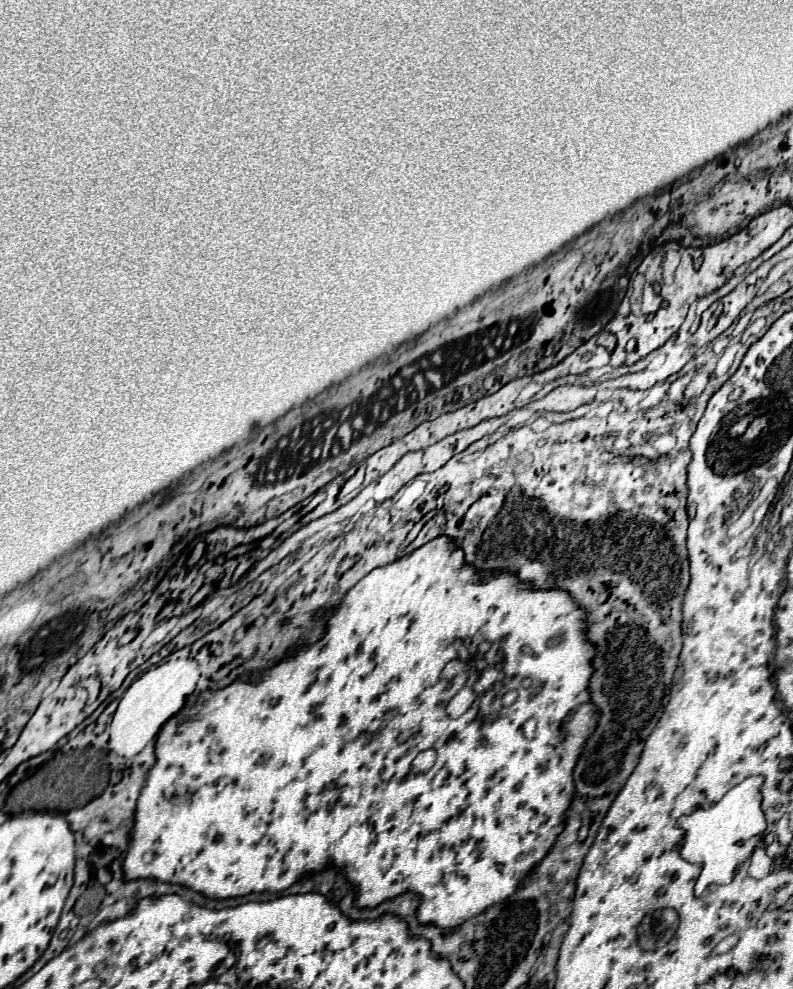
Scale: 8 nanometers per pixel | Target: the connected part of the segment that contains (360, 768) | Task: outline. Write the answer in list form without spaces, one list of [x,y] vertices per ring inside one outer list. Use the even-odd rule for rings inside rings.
[[[438,535],[438,537],[434,537],[434,539],[430,539],[430,541],[428,541],[428,543],[424,543],[424,545],[422,545],[422,547],[418,547],[418,549],[414,549],[414,551],[412,551],[412,553],[408,553],[408,555],[402,555],[402,557],[398,557],[398,559],[396,559],[396,561],[392,561],[392,563],[388,563],[388,565],[384,565],[384,567],[376,567],[376,569],[374,569],[374,571],[370,571],[370,573],[368,573],[368,575],[366,575],[366,577],[364,577],[364,579],[360,579],[360,581],[358,581],[358,583],[356,583],[356,585],[354,585],[354,587],[352,587],[352,589],[350,589],[350,591],[346,591],[346,593],[344,593],[344,597],[342,597],[342,601],[340,601],[340,605],[338,605],[338,607],[324,607],[324,609],[320,609],[320,611],[316,611],[316,613],[314,613],[314,619],[320,619],[320,617],[322,617],[322,615],[324,615],[324,613],[332,613],[332,615],[330,615],[330,617],[328,617],[328,621],[326,621],[326,625],[324,625],[324,635],[322,635],[322,637],[320,637],[320,639],[318,639],[318,641],[316,641],[316,643],[310,643],[310,645],[300,645],[300,647],[296,647],[296,649],[294,649],[294,653],[292,653],[292,655],[284,655],[284,657],[282,657],[282,659],[280,659],[280,661],[276,661],[276,663],[274,663],[274,665],[272,665],[272,667],[268,667],[268,669],[264,669],[264,671],[260,671],[260,673],[256,673],[256,675],[246,675],[246,677],[238,677],[238,679],[236,679],[236,681],[232,681],[232,683],[230,683],[230,685],[228,685],[228,687],[222,687],[222,689],[214,689],[214,691],[212,691],[212,689],[206,689],[206,691],[202,691],[202,693],[200,693],[200,695],[198,695],[198,697],[196,697],[196,701],[192,701],[192,703],[188,703],[188,705],[186,705],[186,707],[184,707],[184,709],[182,709],[182,711],[180,711],[180,713],[178,713],[178,715],[174,715],[174,717],[172,717],[172,719],[168,719],[168,723],[166,723],[166,725],[164,725],[164,727],[162,727],[162,729],[160,729],[160,733],[158,733],[158,737],[156,737],[156,747],[154,747],[154,755],[156,755],[156,763],[154,763],[154,765],[152,765],[152,769],[150,769],[150,771],[148,771],[148,775],[146,775],[146,781],[144,781],[144,787],[142,787],[142,791],[140,791],[140,797],[138,797],[138,801],[136,801],[136,815],[134,815],[134,827],[132,827],[132,829],[130,829],[130,833],[128,833],[128,849],[126,849],[126,853],[124,853],[124,861],[122,861],[122,873],[124,873],[124,881],[138,881],[138,879],[154,879],[154,881],[160,881],[160,883],[178,883],[178,885],[182,885],[182,887],[188,887],[188,889],[192,889],[192,891],[198,891],[198,893],[202,893],[202,895],[206,895],[206,897],[208,897],[208,899],[228,899],[228,897],[244,897],[244,895],[248,895],[248,893],[262,893],[262,891],[270,891],[270,893],[278,893],[278,891],[284,891],[284,889],[288,889],[288,887],[290,887],[290,885],[294,885],[294,883],[296,883],[296,881],[300,881],[300,879],[302,879],[302,877],[304,877],[304,875],[312,875],[312,873],[316,873],[316,871],[324,871],[324,869],[328,869],[328,867],[338,867],[338,869],[340,869],[340,873],[342,873],[342,875],[344,875],[344,877],[346,877],[346,879],[348,879],[348,883],[352,883],[352,887],[354,887],[354,891],[356,891],[356,903],[354,903],[354,907],[358,907],[358,909],[374,909],[374,907],[378,907],[378,905],[380,905],[380,903],[384,903],[384,901],[388,901],[388,899],[394,899],[394,897],[398,897],[398,895],[402,895],[402,893],[406,893],[406,891],[410,891],[410,893],[416,893],[416,895],[418,895],[418,897],[420,897],[420,905],[418,905],[418,911],[416,911],[416,917],[418,917],[418,921],[420,921],[420,923],[422,923],[422,925],[434,925],[434,927],[438,927],[438,929],[442,929],[442,935],[444,935],[444,937],[448,937],[448,935],[450,935],[450,933],[452,933],[452,931],[456,931],[456,927],[460,927],[460,925],[462,925],[462,923],[464,923],[464,921],[466,921],[466,919],[472,919],[472,917],[476,917],[476,915],[480,915],[480,913],[482,913],[482,911],[486,911],[486,907],[492,907],[492,905],[496,905],[496,903],[500,903],[500,901],[504,901],[504,899],[508,899],[508,897],[510,897],[510,895],[514,895],[514,893],[516,893],[516,891],[518,891],[518,889],[520,889],[520,885],[522,885],[522,883],[524,883],[524,877],[528,877],[528,875],[530,875],[530,873],[532,873],[532,871],[534,871],[534,867],[536,867],[536,865],[538,865],[538,863],[540,863],[540,861],[542,861],[542,859],[544,859],[544,857],[546,857],[546,855],[548,855],[548,851],[550,851],[550,849],[552,849],[552,845],[554,845],[554,843],[556,843],[556,837],[558,837],[558,835],[560,835],[560,833],[562,833],[562,831],[564,831],[564,825],[566,825],[566,813],[568,813],[568,809],[570,809],[570,803],[572,803],[572,797],[574,797],[574,779],[572,779],[572,771],[574,771],[574,767],[576,767],[576,763],[578,763],[578,757],[580,757],[580,751],[582,751],[582,747],[584,747],[584,743],[586,743],[586,741],[588,741],[588,737],[590,737],[590,735],[592,735],[592,731],[594,731],[594,729],[596,729],[596,723],[598,723],[598,717],[600,717],[600,711],[598,711],[598,707],[596,707],[596,705],[594,705],[594,703],[592,703],[592,699],[590,699],[590,687],[588,687],[588,685],[590,685],[590,679],[592,679],[592,671],[594,671],[594,667],[592,667],[592,661],[594,661],[594,657],[596,657],[596,643],[590,643],[590,641],[588,641],[588,631],[586,631],[586,627],[588,627],[588,613],[586,613],[586,609],[584,609],[584,607],[580,607],[580,605],[578,605],[578,603],[576,603],[576,601],[574,601],[574,597],[572,597],[572,595],[570,595],[570,593],[568,593],[568,591],[566,591],[566,589],[558,589],[558,587],[554,587],[554,589],[534,589],[534,585],[532,585],[532,581],[522,581],[522,579],[520,579],[520,577],[518,577],[518,575],[516,575],[516,573],[512,573],[512,571],[508,571],[508,569],[494,569],[494,571],[478,571],[478,569],[476,569],[476,567],[474,567],[474,565],[472,565],[472,563],[466,563],[466,559],[464,559],[464,551],[462,551],[462,547],[460,547],[460,545],[458,545],[458,541],[456,541],[456,539],[452,539],[452,537],[448,537],[448,535]],[[456,637],[460,637],[460,639],[462,639],[462,641],[464,641],[464,643],[466,643],[466,647],[468,647],[468,651],[470,651],[470,657],[468,657],[468,661],[460,661],[460,659],[458,659],[458,657],[456,657],[456,655],[458,655],[458,653],[456,653],[456,651],[454,651],[454,649],[452,649],[452,643],[454,643],[454,639],[456,639]],[[482,643],[488,643],[488,645],[490,645],[490,647],[492,647],[492,649],[494,649],[494,651],[496,651],[496,653],[500,653],[500,655],[502,655],[502,663],[500,663],[500,667],[502,667],[502,671],[504,671],[504,673],[502,673],[502,671],[500,671],[500,669],[496,669],[496,665],[498,665],[498,661],[500,661],[500,659],[498,659],[498,655],[494,655],[494,657],[490,657],[490,659],[488,659],[488,655],[492,655],[492,653],[490,653],[490,649],[484,649],[484,647],[480,647],[480,645],[482,645]],[[448,671],[452,671],[452,673],[456,673],[456,675],[454,675],[454,677],[452,677],[452,679],[450,679],[450,675],[448,675]],[[526,677],[528,677],[528,679],[530,679],[530,683],[532,683],[532,685],[530,685],[530,687],[524,687],[524,683],[522,683],[522,681],[524,681],[524,679],[526,679]],[[464,685],[472,685],[472,687],[476,687],[476,699],[474,699],[474,703],[472,703],[472,707],[470,707],[470,711],[466,711],[466,713],[464,713],[464,715],[462,715],[462,717],[458,717],[458,719],[450,719],[450,717],[448,717],[448,715],[446,715],[446,711],[444,711],[444,707],[446,707],[446,703],[448,703],[448,699],[450,699],[450,697],[454,697],[454,695],[456,695],[456,693],[458,693],[458,691],[460,691],[460,689],[462,689],[462,687],[464,687]],[[512,689],[516,689],[516,691],[518,691],[518,699],[516,699],[516,701],[514,701],[514,703],[512,703],[512,705],[510,705],[510,707],[504,707],[504,705],[502,705],[502,703],[500,703],[500,699],[502,699],[502,695],[504,695],[504,693],[506,693],[506,691],[512,691]],[[530,717],[534,717],[534,719],[536,719],[536,723],[538,723],[538,725],[536,725],[536,733],[534,733],[534,737],[532,737],[532,739],[526,739],[526,737],[524,737],[524,735],[522,735],[522,725],[524,725],[524,721],[528,721],[528,719],[530,719]],[[414,733],[416,733],[416,753],[420,753],[420,751],[424,751],[424,749],[434,749],[434,751],[436,751],[436,765],[432,765],[432,769],[430,769],[430,773],[428,773],[428,771],[426,771],[426,773],[418,773],[418,775],[416,775],[416,773],[414,773],[414,771],[412,771],[412,761],[414,761],[414,751],[408,751],[408,749],[410,749],[410,745],[412,745],[412,741],[410,741],[410,739],[408,739],[408,737],[410,737],[410,735],[414,735]],[[480,737],[486,737],[486,745],[480,745],[480,743],[478,743],[478,739],[480,739]]]

